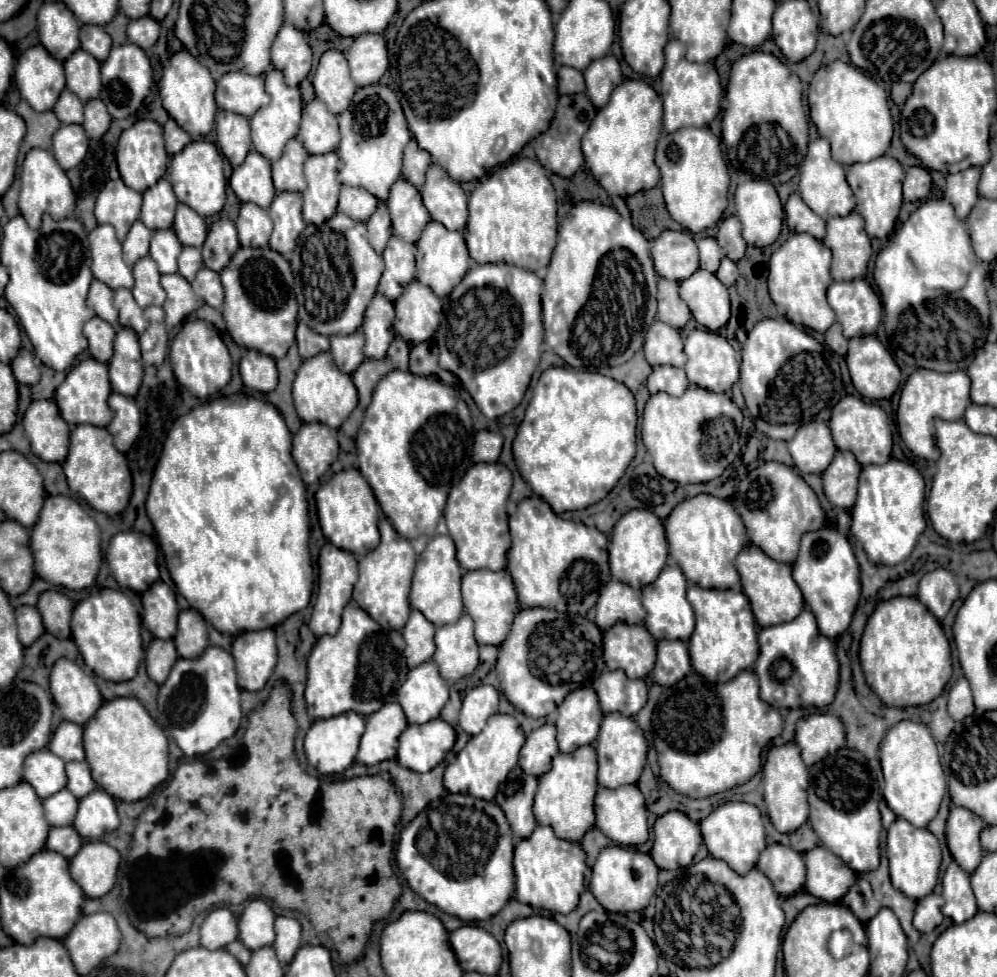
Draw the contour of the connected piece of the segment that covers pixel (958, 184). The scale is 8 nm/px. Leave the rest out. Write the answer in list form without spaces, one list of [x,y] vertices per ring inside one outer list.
[[[970,167],[970,169],[964,169],[960,173],[946,177],[944,197],[954,205],[956,215],[960,219],[968,217],[968,213],[972,211],[978,199],[978,191],[976,191],[978,177],[980,177],[980,167]]]

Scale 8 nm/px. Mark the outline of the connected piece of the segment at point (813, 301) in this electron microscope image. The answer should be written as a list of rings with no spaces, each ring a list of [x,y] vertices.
[[[792,233],[786,243],[772,253],[768,273],[770,297],[794,325],[804,325],[812,331],[824,333],[834,323],[834,311],[826,301],[826,289],[832,283],[830,263],[830,249],[808,233]]]

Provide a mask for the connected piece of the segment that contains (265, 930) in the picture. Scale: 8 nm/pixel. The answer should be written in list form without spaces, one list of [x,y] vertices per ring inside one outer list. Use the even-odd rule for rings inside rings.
[[[262,899],[250,901],[238,919],[238,929],[240,929],[238,939],[250,951],[260,949],[262,945],[272,945],[274,943],[274,917],[276,917],[274,911]]]

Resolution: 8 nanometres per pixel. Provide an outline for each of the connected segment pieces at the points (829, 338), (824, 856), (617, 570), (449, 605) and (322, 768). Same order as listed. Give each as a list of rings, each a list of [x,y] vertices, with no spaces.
[[[834,323],[834,325],[824,333],[824,337],[826,337],[826,345],[828,345],[830,349],[834,349],[834,353],[846,355],[848,339],[842,335],[842,327],[840,327],[838,323]]]
[[[816,845],[804,853],[808,877],[806,891],[822,901],[834,903],[846,895],[846,889],[854,885],[856,873],[826,847]]]
[[[632,509],[624,513],[614,525],[610,541],[612,543],[608,545],[608,553],[610,553],[612,577],[634,589],[642,589],[650,585],[650,581],[654,581],[654,577],[658,577],[658,573],[666,565],[668,547],[664,537],[664,523],[646,509]]]
[[[448,535],[434,537],[428,547],[418,555],[416,569],[412,575],[412,591],[410,591],[410,607],[422,611],[422,615],[438,625],[454,623],[462,615],[462,597],[460,597],[460,579],[462,567],[456,561],[456,547]]]
[[[354,711],[336,715],[336,717],[330,717],[330,719],[316,719],[312,723],[312,727],[308,729],[306,741],[304,741],[304,751],[306,751],[308,763],[324,775],[342,773],[356,759],[362,729],[364,729],[364,717],[360,713],[354,713]]]

